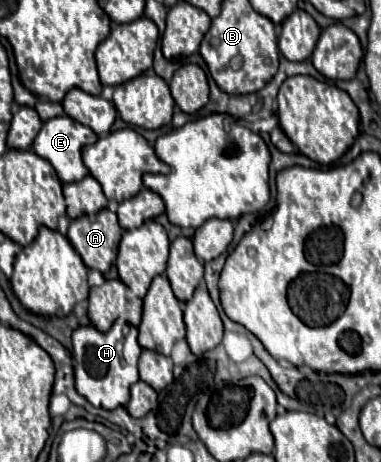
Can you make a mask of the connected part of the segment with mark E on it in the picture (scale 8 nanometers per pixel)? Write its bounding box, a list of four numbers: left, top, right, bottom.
[33,115,97,183]

